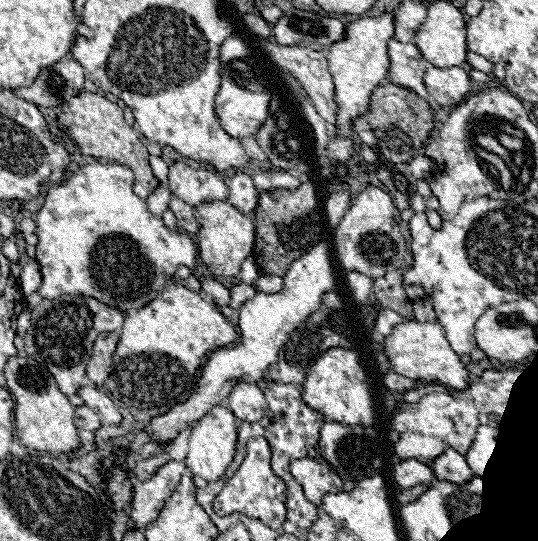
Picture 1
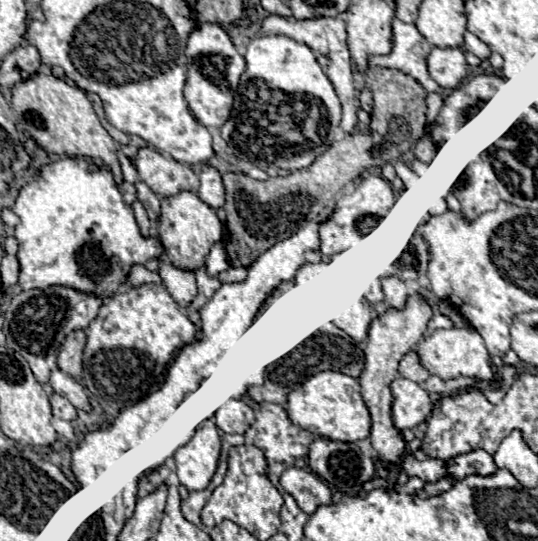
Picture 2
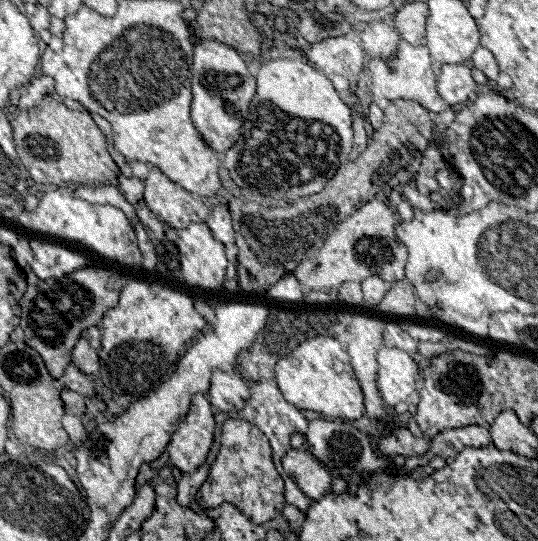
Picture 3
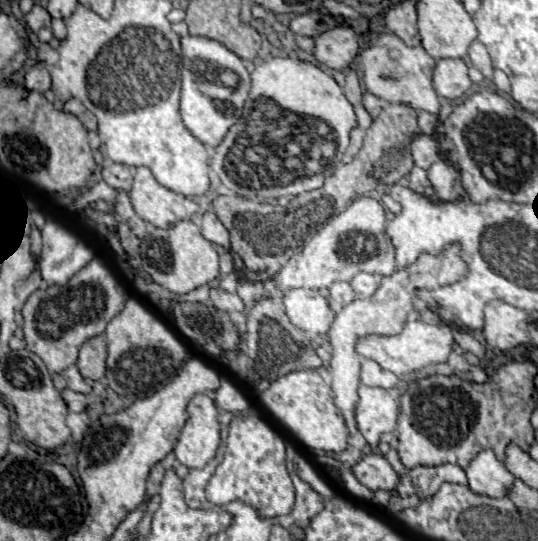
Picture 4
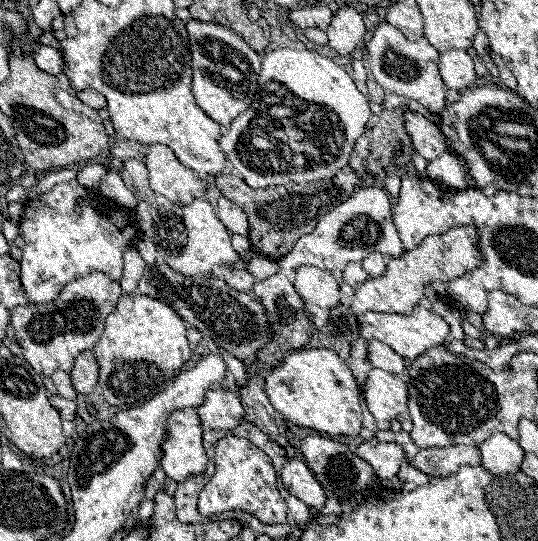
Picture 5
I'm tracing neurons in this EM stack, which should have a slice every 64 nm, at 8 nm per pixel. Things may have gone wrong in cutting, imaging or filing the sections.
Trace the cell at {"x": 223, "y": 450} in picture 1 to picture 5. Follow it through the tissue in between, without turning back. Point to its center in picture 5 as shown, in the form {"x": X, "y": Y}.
{"x": 184, "y": 457}

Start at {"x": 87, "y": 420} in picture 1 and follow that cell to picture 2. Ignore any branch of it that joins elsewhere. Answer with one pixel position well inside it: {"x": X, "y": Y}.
{"x": 62, "y": 408}

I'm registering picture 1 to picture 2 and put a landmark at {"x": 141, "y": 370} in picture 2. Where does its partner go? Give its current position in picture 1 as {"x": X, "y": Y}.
{"x": 169, "y": 373}

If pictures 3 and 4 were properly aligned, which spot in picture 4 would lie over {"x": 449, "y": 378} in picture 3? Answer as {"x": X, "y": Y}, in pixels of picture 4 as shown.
{"x": 432, "y": 412}

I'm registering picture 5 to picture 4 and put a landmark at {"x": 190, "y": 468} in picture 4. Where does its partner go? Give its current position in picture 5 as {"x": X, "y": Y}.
{"x": 179, "y": 482}

